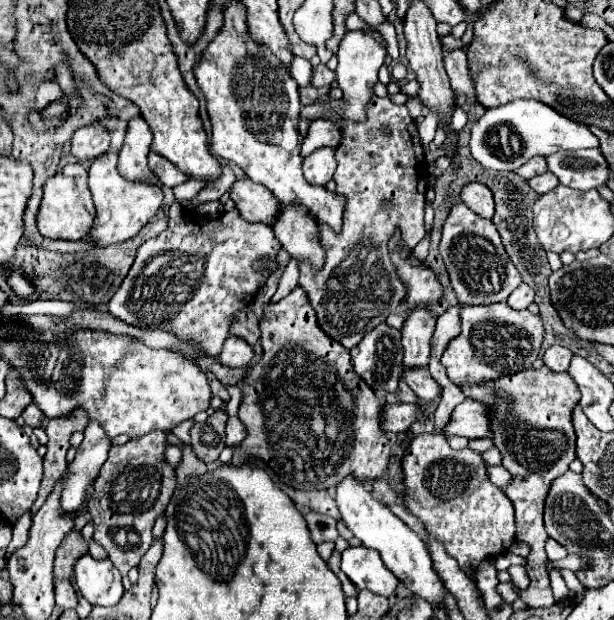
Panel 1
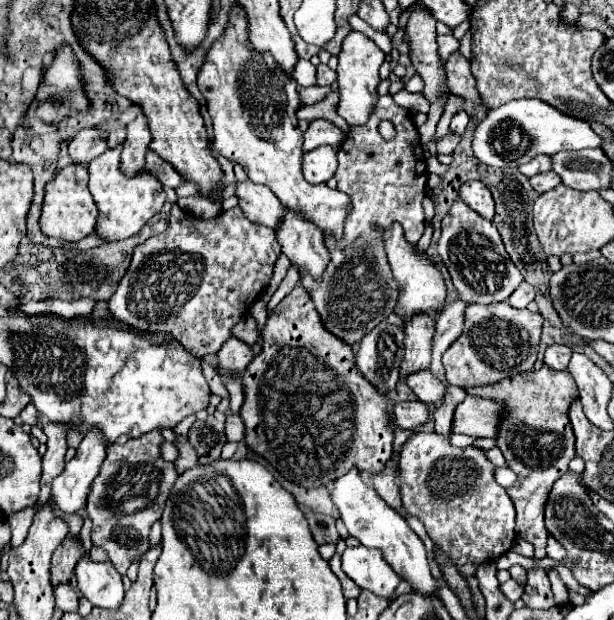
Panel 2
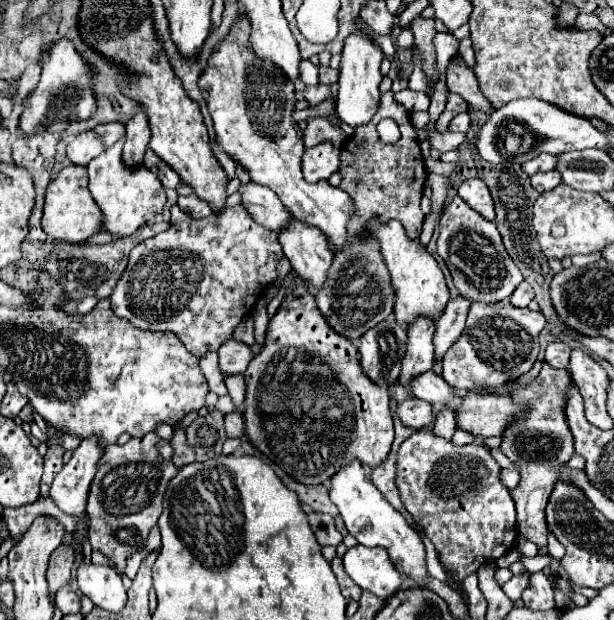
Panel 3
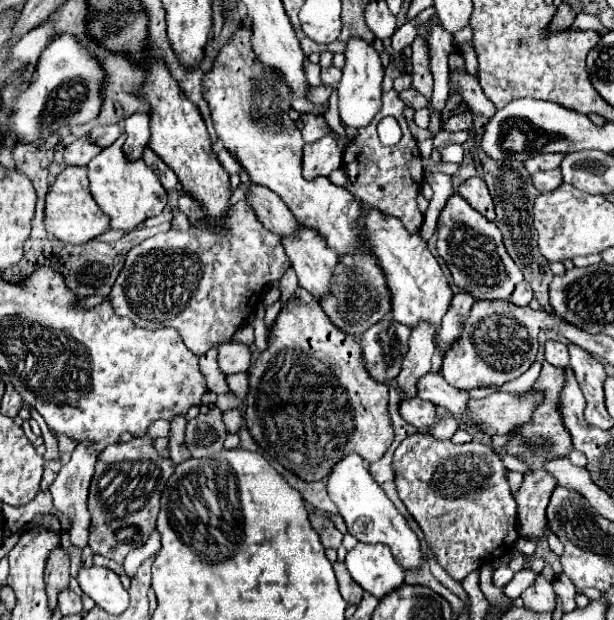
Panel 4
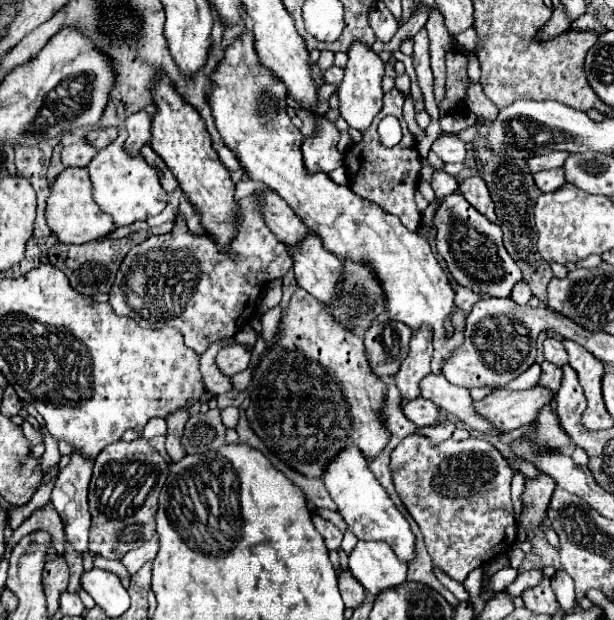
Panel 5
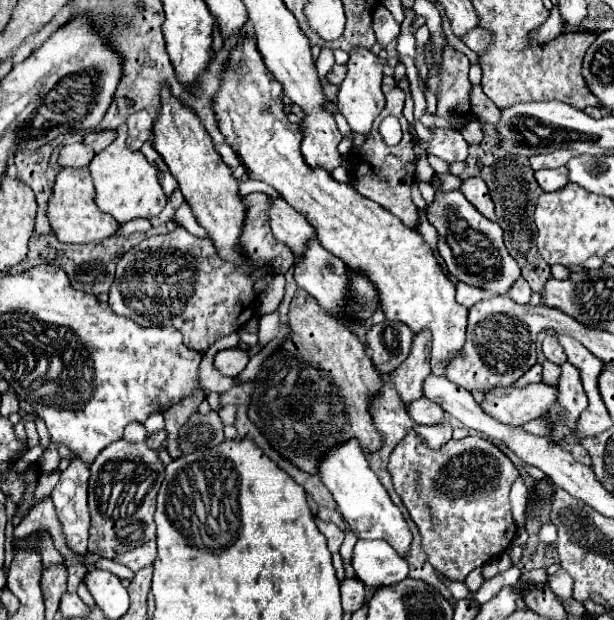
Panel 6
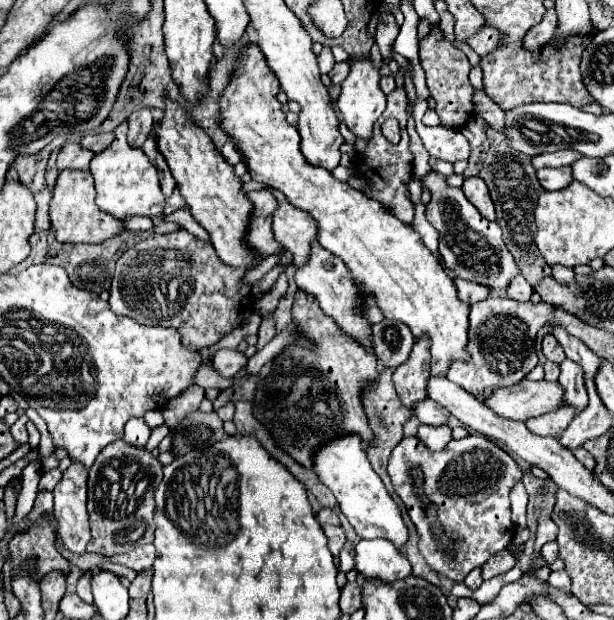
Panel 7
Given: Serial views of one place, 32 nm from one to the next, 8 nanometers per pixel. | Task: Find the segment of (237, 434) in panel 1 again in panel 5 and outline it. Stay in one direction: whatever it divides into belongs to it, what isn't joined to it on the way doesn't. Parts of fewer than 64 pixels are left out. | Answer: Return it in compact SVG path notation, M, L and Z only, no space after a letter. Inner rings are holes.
M228 406L220 414L222 414L222 422L224 422L226 428L234 428L236 426L236 422L238 422L238 408Z

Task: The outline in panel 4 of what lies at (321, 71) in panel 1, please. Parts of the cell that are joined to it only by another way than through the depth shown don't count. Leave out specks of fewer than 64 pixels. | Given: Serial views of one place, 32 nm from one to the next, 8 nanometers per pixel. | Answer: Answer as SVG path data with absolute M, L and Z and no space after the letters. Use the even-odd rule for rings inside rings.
M330 66L330 68L322 68L322 82L324 84L328 84L328 86L338 86L338 82L340 82L340 78L342 78L342 70L340 68L334 68L334 66Z

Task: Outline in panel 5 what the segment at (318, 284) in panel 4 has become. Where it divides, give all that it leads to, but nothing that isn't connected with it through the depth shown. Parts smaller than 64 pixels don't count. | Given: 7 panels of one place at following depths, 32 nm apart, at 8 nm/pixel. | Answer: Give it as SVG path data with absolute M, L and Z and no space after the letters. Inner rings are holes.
M244 32L226 50L226 56L212 74L212 80L216 86L208 100L224 144L236 154L252 180L260 180L278 192L290 204L290 208L322 238L324 246L312 232L312 236L306 236L298 248L290 248L298 286L310 292L324 308L328 308L332 300L336 300L336 288L342 284L342 260L370 266L384 290L384 302L390 320L404 322L412 330L420 330L422 326L432 328L432 372L442 374L440 360L448 360L450 354L464 342L466 312L456 308L452 284L434 258L430 244L420 232L410 232L396 216L378 208L378 204L354 194L348 184L336 184L324 172L310 174L306 170L300 152L304 136L286 114L286 88L260 62L254 50L252 32ZM448 318L454 326L452 334L446 334L444 328Z

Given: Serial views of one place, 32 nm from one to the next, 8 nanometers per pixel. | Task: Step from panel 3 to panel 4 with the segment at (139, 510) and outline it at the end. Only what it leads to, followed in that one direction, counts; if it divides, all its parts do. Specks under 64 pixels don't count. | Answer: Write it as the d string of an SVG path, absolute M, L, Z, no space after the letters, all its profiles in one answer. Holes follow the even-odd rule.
M146 436L110 444L98 454L88 494L88 510L92 516L90 548L94 554L122 564L130 550L142 546L150 538L160 510L160 492L172 474L172 466L172 460L162 458Z

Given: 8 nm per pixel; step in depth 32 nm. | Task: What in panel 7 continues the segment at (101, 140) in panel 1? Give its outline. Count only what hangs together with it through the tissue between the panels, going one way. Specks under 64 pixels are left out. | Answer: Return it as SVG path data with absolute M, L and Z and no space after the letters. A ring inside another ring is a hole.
M66 144L60 152L58 152L58 158L56 158L56 166L58 166L58 172L60 170L86 170L90 160L92 160L92 152L82 148L80 144Z

